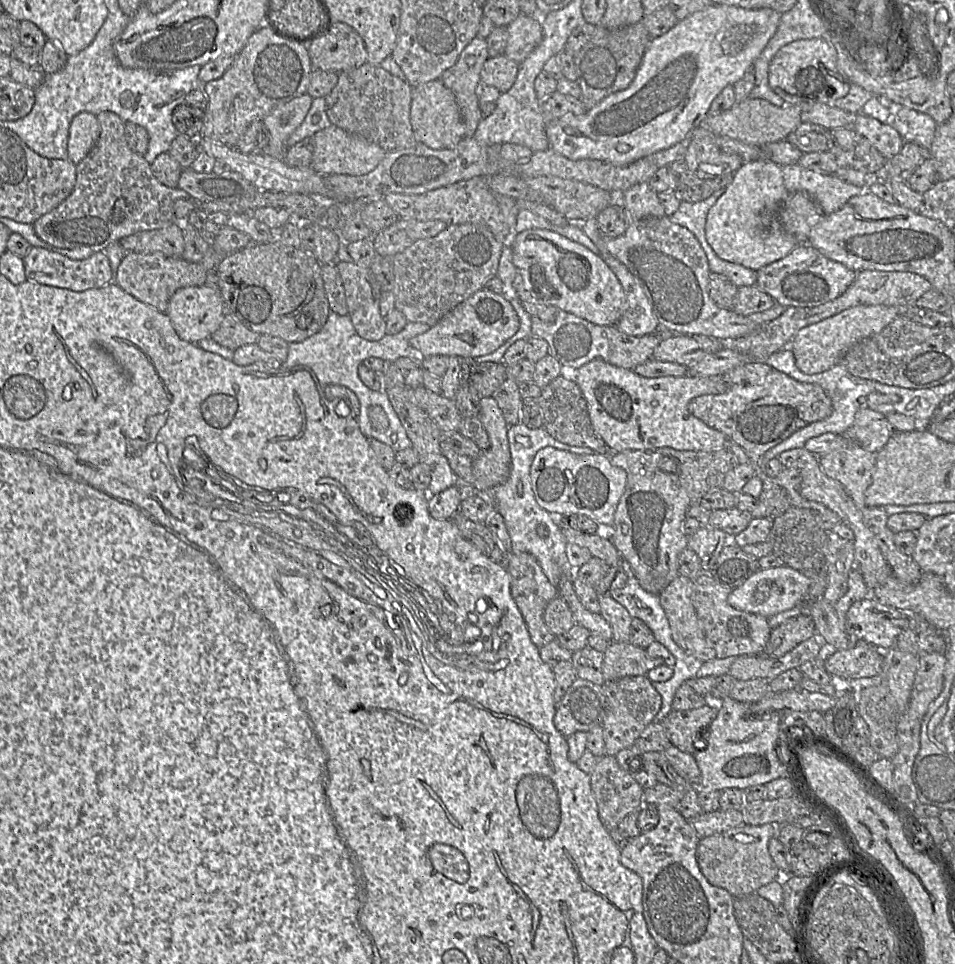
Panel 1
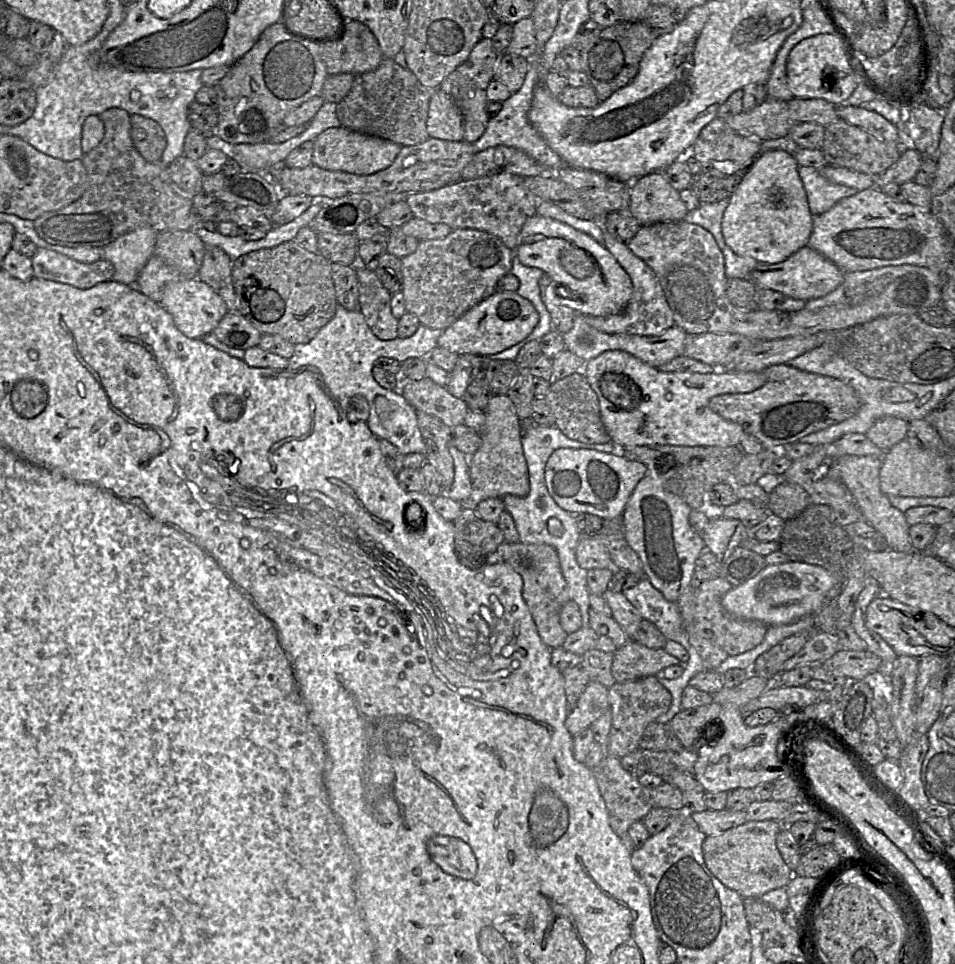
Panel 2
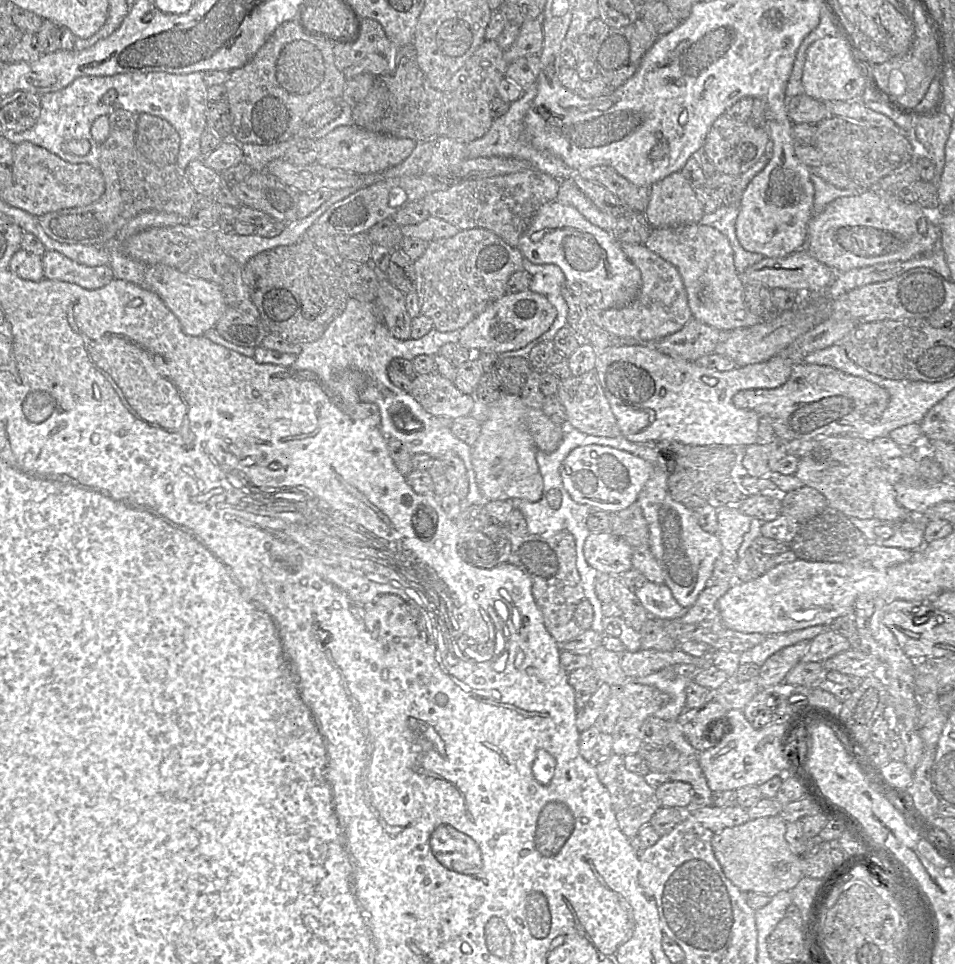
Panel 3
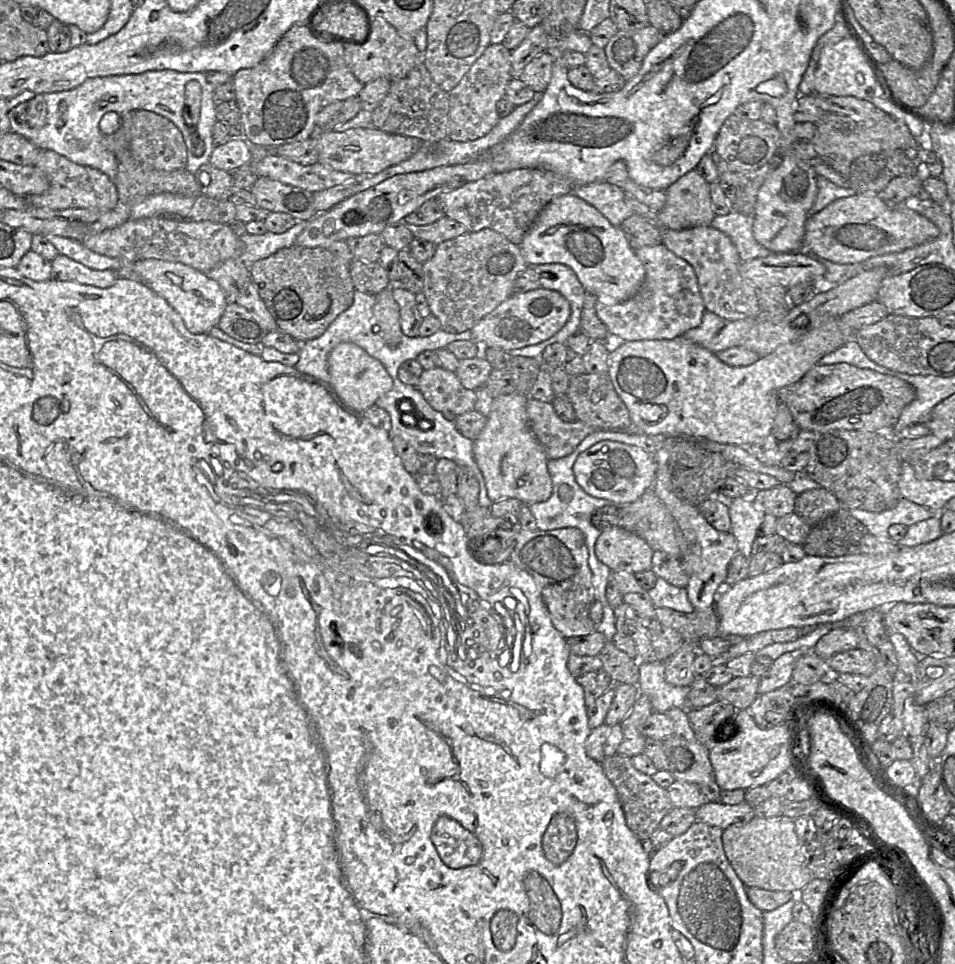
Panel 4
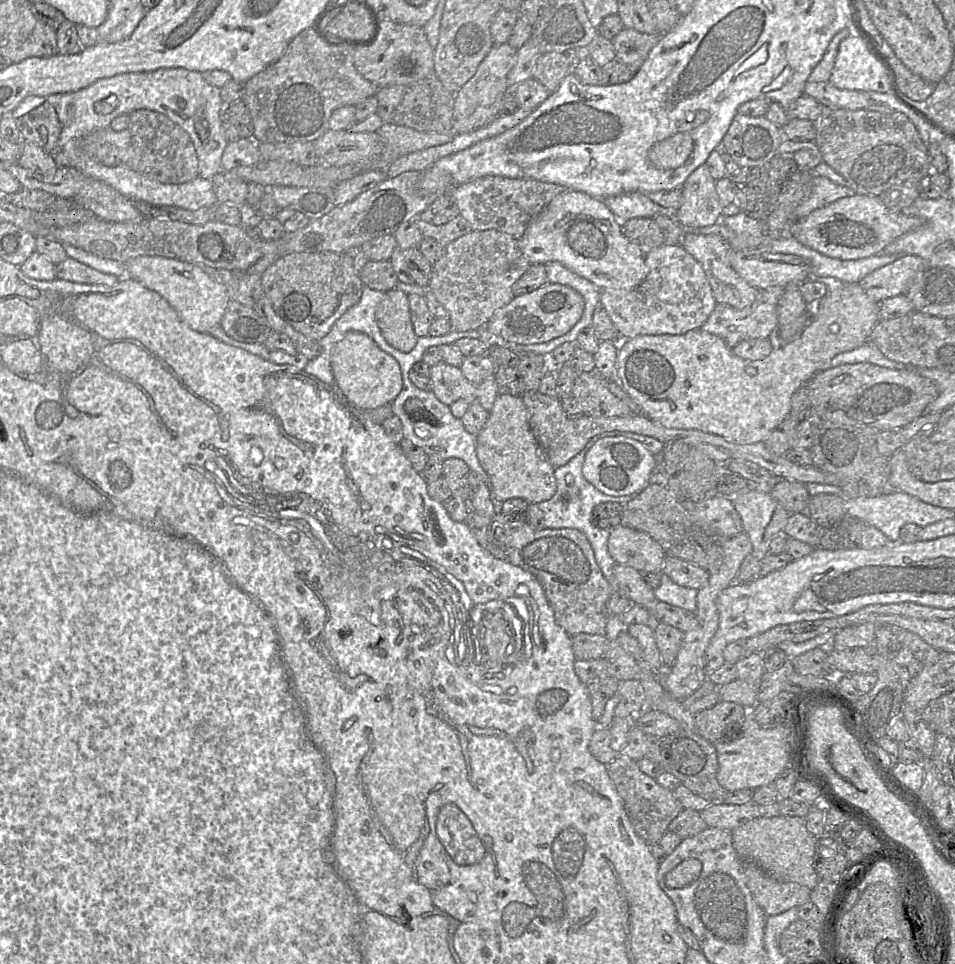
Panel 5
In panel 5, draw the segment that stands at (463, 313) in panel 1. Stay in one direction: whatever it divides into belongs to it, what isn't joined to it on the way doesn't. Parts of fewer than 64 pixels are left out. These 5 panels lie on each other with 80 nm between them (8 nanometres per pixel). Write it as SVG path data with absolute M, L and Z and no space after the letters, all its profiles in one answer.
M547 284L531 293L515 296L508 304L494 312L484 326L485 336L492 340L504 340L519 345L539 344L548 342L568 333L581 319L585 302L581 294L569 286Z

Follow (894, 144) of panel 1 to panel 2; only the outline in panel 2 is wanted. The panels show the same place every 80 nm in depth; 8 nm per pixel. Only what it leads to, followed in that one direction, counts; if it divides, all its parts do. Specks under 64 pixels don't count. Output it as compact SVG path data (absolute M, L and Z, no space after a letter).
M837 106L839 119L857 126L875 138L885 142L899 142L896 125L880 114L861 106Z

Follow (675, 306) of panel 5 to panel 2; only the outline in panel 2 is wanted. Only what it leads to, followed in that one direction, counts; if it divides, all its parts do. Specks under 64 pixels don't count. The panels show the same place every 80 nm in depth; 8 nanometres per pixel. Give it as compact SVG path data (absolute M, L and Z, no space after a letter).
M603 231L603 246L613 255L629 275L633 292L626 307L619 313L609 316L583 316L589 325L608 334L630 334L654 336L674 326L672 312L667 305L662 287L652 269L628 248L627 242L619 241Z

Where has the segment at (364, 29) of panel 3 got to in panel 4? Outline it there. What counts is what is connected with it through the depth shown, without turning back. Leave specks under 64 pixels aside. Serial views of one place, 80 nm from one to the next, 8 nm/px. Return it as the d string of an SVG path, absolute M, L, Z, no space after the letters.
M374 17L366 43L344 45L344 58L349 70L362 84L378 78L389 81L404 78L418 63L422 63L422 53L416 47L413 35L403 35L384 19Z

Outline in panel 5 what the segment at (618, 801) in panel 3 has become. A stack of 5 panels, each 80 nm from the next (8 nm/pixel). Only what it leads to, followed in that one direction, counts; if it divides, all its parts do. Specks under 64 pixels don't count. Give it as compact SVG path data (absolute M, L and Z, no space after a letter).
M618 756L606 765L611 781L622 798L625 810L639 837L648 845L658 844L668 831L670 822L684 809L673 792L659 785L657 781L643 773L637 762L627 756Z

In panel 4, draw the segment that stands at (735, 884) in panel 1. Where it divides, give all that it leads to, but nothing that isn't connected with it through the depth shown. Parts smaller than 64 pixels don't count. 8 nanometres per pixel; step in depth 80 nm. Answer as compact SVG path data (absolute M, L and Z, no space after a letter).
M783 815L755 816L745 824L733 824L723 829L721 838L725 855L746 887L799 893L813 879L807 843L797 836L794 820Z

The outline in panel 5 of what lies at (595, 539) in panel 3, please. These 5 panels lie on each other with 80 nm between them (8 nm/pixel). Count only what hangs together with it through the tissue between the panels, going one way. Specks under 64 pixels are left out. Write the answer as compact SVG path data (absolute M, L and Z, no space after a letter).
M619 525L610 529L607 545L616 564L641 573L662 573L667 554L648 533Z

